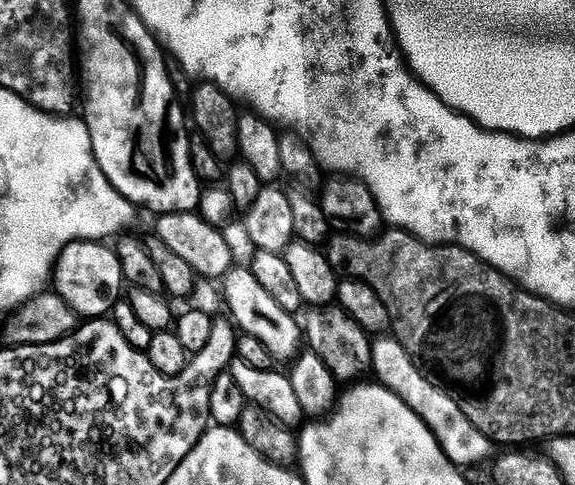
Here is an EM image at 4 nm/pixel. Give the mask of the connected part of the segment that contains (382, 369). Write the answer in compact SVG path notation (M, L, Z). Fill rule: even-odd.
M381 335L373 341L371 373L372 376L377 376L374 378L386 389L399 395L399 399L403 399L403 403L407 403L407 407L411 407L415 415L419 415L421 422L433 432L439 447L454 465L466 467L465 465L477 465L480 461L490 460L489 452L495 449L494 442L490 441L487 435L483 435L483 431L479 431L479 427L475 427L475 423L471 423L471 419L467 419L463 411L459 411L459 403L455 403L451 395L435 387L435 383L425 377L425 372L413 362L411 354L396 337Z

